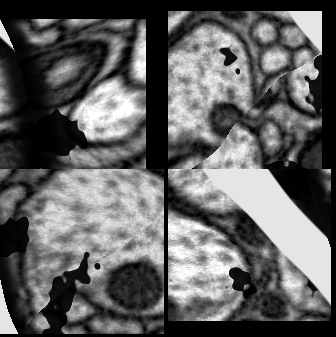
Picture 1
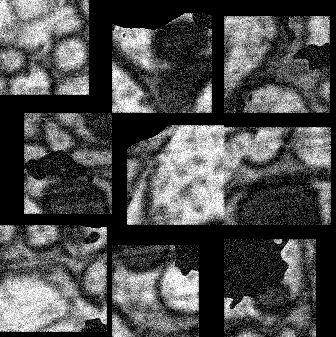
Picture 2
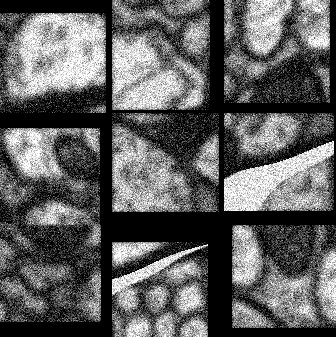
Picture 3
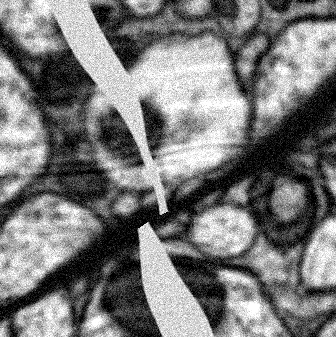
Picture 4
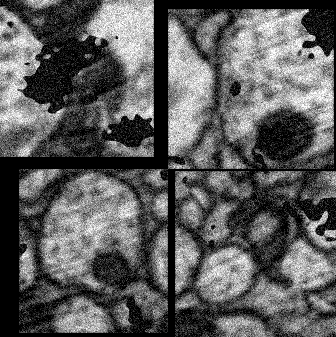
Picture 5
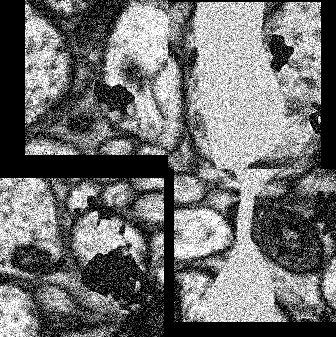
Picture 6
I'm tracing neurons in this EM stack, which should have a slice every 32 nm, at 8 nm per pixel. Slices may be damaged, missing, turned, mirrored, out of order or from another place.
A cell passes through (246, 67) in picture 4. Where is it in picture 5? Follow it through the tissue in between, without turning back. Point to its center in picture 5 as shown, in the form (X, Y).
(206, 36)

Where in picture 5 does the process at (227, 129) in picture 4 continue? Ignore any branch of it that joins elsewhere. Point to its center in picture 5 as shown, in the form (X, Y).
(134, 29)

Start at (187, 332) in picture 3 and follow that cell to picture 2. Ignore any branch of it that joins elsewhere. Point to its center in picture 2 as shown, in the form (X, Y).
(71, 54)

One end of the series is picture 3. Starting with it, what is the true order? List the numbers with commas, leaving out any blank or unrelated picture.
3, 2, 6, 1, 5, 4

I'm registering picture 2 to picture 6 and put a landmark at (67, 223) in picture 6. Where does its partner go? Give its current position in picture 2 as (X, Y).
(310, 255)

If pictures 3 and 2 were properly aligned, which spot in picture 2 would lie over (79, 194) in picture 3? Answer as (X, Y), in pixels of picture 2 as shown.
(269, 328)

